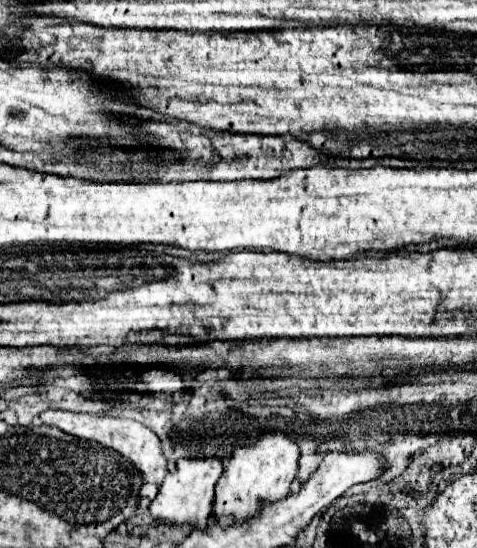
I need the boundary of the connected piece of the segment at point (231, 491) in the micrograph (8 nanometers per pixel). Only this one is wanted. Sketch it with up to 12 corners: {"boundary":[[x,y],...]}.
{"boundary":[[283,432],[237,448],[215,486],[213,518],[251,520],[297,476]]}

